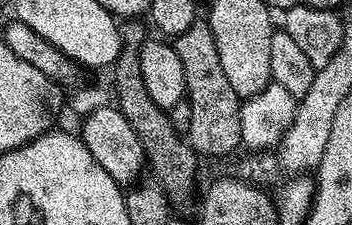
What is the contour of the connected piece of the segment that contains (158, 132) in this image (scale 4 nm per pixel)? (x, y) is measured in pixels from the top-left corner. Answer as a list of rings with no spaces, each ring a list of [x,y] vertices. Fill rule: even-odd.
[[[133,17],[120,24],[121,52],[111,68],[113,74],[111,91],[115,96],[117,110],[123,113],[123,117],[127,117],[131,129],[135,129],[143,145],[148,170],[150,172],[153,170],[152,178],[165,188],[169,202],[174,208],[185,207],[193,199],[193,174],[197,171],[199,156],[189,146],[186,136],[177,131],[175,125],[171,125],[168,111],[155,105],[155,101],[151,101],[143,85],[143,73],[139,69],[139,53],[146,41],[147,32],[145,32],[146,24],[141,22],[140,18]]]

